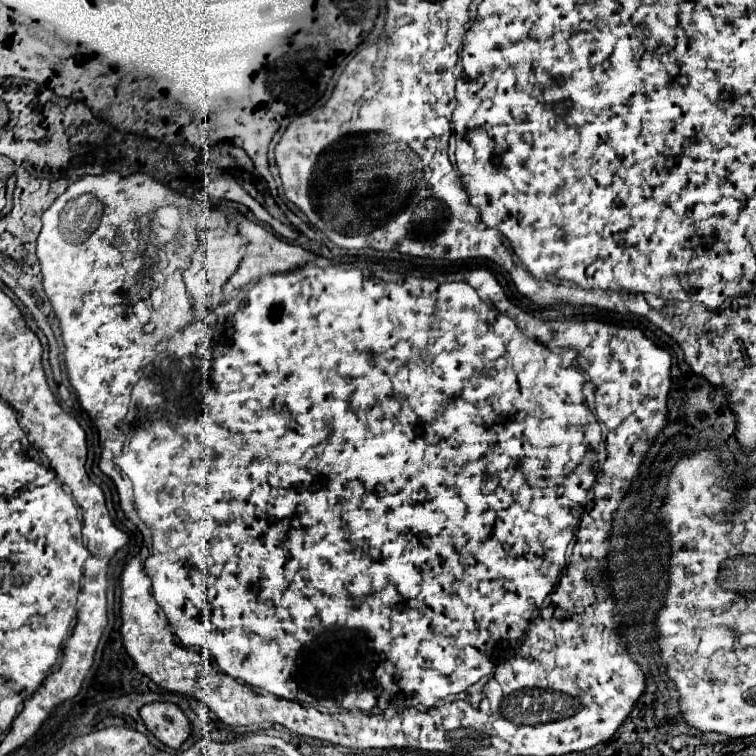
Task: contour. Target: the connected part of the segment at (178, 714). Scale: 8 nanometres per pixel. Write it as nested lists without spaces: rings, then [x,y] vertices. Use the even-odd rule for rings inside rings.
[[[152,702],[142,706],[140,716],[146,728],[166,746],[180,748],[190,734],[190,722],[176,704]]]

